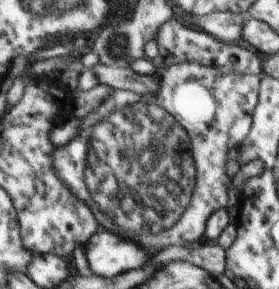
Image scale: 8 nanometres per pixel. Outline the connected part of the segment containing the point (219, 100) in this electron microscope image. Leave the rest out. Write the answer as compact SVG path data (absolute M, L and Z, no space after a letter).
M157 60L155 66L155 74L160 80L158 95L141 97L136 92L114 89L112 96L105 100L96 112L92 112L84 118L80 134L56 150L56 174L72 186L72 192L76 192L76 196L80 196L82 200L88 202L88 206L94 212L100 226L103 224L104 230L113 231L115 234L122 232L124 235L128 235L129 239L136 239L140 242L140 246L146 248L150 254L156 254L168 247L190 247L200 242L200 236L204 234L204 224L207 224L207 220L212 214L227 206L228 186L230 186L230 174L226 174L228 152L230 152L230 148L238 149L240 143L250 134L254 124L254 114L259 104L260 88L262 87L261 76L228 73L219 68L202 66L198 62L180 62L180 64L166 68L160 60Z

